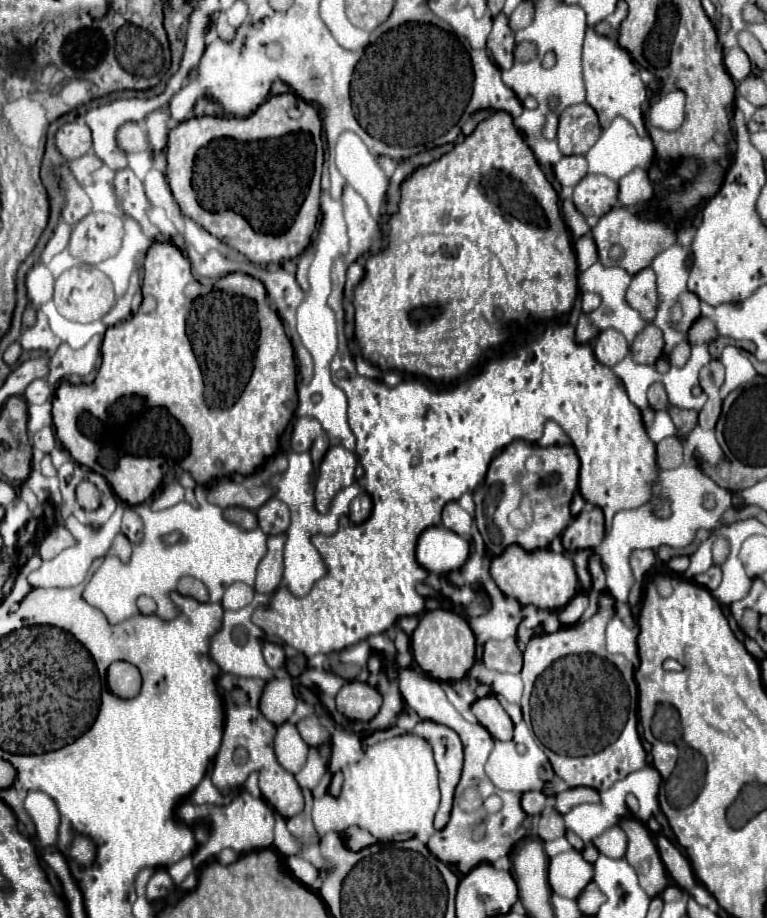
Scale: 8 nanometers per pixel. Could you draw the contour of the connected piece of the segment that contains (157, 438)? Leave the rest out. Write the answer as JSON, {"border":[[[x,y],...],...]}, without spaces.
{"border":[[[155,240],[149,246],[149,252],[145,256],[143,264],[143,296],[151,296],[155,300],[155,308],[151,312],[137,310],[131,318],[127,318],[121,324],[115,324],[107,328],[105,340],[103,340],[103,364],[97,372],[97,378],[91,384],[69,384],[63,382],[55,394],[53,394],[53,426],[59,442],[63,448],[71,454],[73,460],[79,464],[91,468],[93,472],[99,472],[107,478],[107,482],[113,486],[115,494],[131,504],[139,506],[145,500],[153,496],[153,492],[159,488],[163,474],[179,464],[183,470],[187,470],[195,482],[199,484],[211,484],[219,476],[229,476],[233,472],[237,474],[253,474],[267,456],[271,456],[279,448],[279,438],[285,432],[289,420],[295,414],[297,408],[297,368],[295,368],[295,352],[291,346],[291,340],[287,338],[283,330],[283,322],[279,320],[277,312],[267,304],[267,292],[263,288],[263,282],[255,280],[249,274],[233,272],[221,278],[211,292],[205,292],[203,286],[193,278],[189,260],[181,254],[181,250],[171,240]]]}

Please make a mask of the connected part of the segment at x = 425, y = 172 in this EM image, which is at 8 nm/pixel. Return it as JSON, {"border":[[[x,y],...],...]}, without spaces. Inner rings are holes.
{"border":[[[493,112],[489,118],[477,124],[471,136],[467,136],[463,142],[455,144],[451,152],[443,154],[439,160],[419,166],[413,170],[413,174],[401,182],[401,200],[399,200],[399,210],[389,218],[389,234],[387,234],[387,246],[377,254],[369,256],[365,262],[365,276],[363,280],[355,286],[355,338],[361,346],[363,356],[373,362],[379,368],[397,368],[397,370],[407,370],[407,372],[417,372],[425,374],[427,378],[435,380],[445,380],[451,382],[459,378],[461,374],[469,372],[473,368],[483,352],[487,348],[499,346],[503,340],[509,338],[511,326],[513,324],[525,324],[527,316],[533,314],[535,318],[557,318],[561,314],[567,314],[573,306],[573,300],[577,298],[577,262],[575,254],[571,248],[571,234],[561,218],[559,204],[557,204],[557,192],[545,178],[543,170],[539,168],[529,144],[523,140],[521,132],[515,128],[513,118],[507,112]],[[443,216],[449,216],[449,222],[443,224]],[[437,306],[439,312],[437,316],[427,322],[427,324],[413,324],[409,314],[415,308],[431,308]]]}

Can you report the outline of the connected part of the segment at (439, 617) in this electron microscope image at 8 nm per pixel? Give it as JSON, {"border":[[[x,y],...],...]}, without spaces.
{"border":[[[437,608],[421,616],[411,636],[411,650],[417,666],[435,680],[459,680],[475,662],[475,636],[465,618],[453,610]]]}

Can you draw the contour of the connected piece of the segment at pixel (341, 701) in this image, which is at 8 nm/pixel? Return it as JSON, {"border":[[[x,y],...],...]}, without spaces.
{"border":[[[347,682],[337,694],[337,710],[349,720],[371,720],[381,708],[381,694],[367,682]]]}

